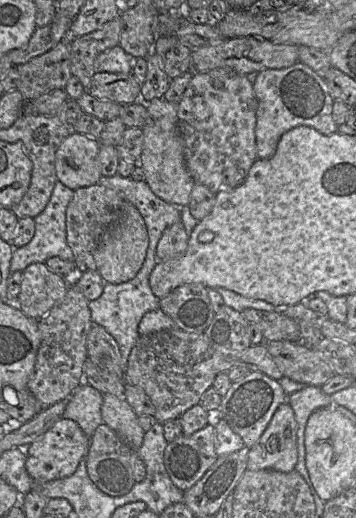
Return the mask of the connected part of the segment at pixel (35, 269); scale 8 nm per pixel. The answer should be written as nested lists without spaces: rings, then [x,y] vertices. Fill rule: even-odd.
[[[32,263],[22,271],[18,307],[25,316],[40,320],[65,297],[68,288],[66,278],[51,271],[45,263]]]

